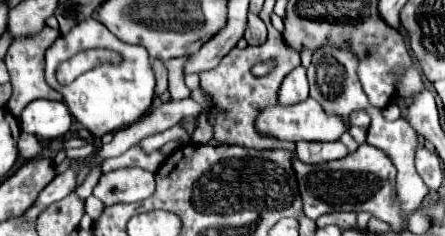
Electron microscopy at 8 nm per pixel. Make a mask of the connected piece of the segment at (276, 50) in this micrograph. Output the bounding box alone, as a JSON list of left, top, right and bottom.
[200,23,300,149]

